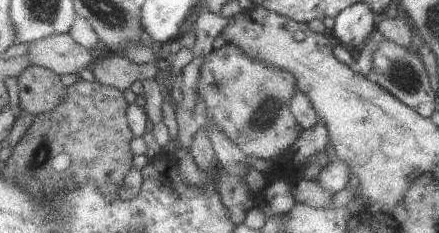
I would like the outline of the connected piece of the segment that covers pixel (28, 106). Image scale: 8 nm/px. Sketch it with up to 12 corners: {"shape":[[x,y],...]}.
{"shape":[[30,66],[19,75],[20,109],[34,116],[67,99],[60,75]]}

